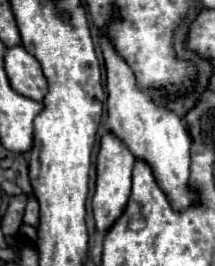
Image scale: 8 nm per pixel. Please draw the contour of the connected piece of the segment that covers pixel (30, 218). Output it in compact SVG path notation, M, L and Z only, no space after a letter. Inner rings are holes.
M32 197L32 199L28 199L28 203L26 203L26 211L24 211L24 223L26 223L26 225L32 225L32 227L38 227L38 223L40 223L38 203L36 203L36 199L34 199L34 197Z

